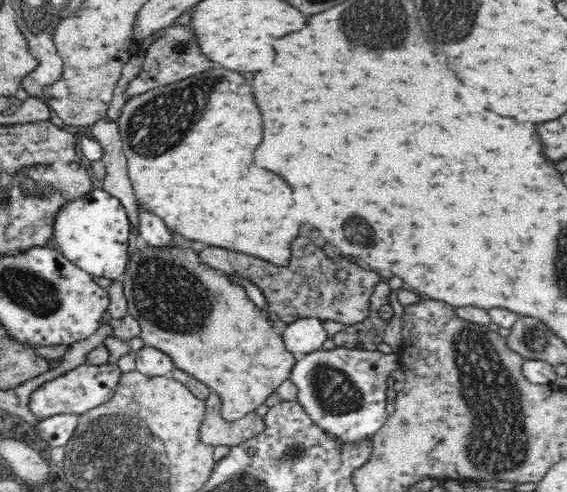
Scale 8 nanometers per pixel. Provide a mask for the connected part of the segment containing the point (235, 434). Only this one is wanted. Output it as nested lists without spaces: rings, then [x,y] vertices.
[[[211,393],[205,399],[205,406],[205,418],[199,433],[204,444],[214,447],[228,445],[231,448],[264,430],[264,418],[254,412],[231,422],[222,418],[221,399],[216,393]]]

